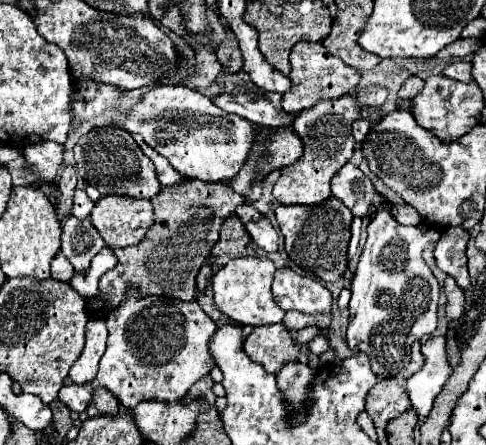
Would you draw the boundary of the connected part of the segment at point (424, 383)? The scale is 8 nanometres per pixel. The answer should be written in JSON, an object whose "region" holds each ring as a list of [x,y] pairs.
{"region":[[[427,338],[421,344],[421,354],[425,356],[425,364],[415,376],[406,383],[411,406],[419,417],[426,417],[433,406],[435,396],[451,376],[451,366],[447,366],[445,338]]]}

